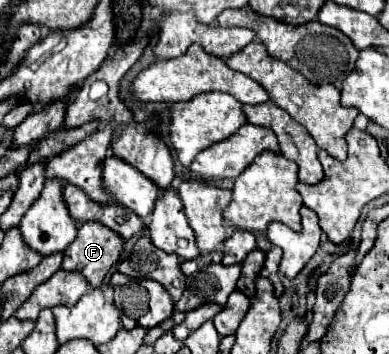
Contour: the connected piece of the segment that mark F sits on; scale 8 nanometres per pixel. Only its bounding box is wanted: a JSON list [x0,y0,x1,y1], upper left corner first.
[62,221,124,287]

